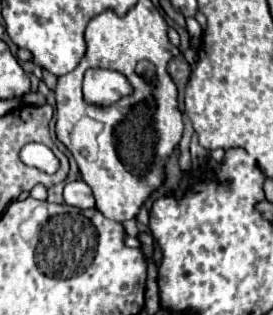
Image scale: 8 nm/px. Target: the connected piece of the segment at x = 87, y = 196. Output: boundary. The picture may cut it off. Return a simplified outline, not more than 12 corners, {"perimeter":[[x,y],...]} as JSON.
{"perimeter":[[83,180],[69,182],[63,190],[65,204],[95,206],[91,188]]}

